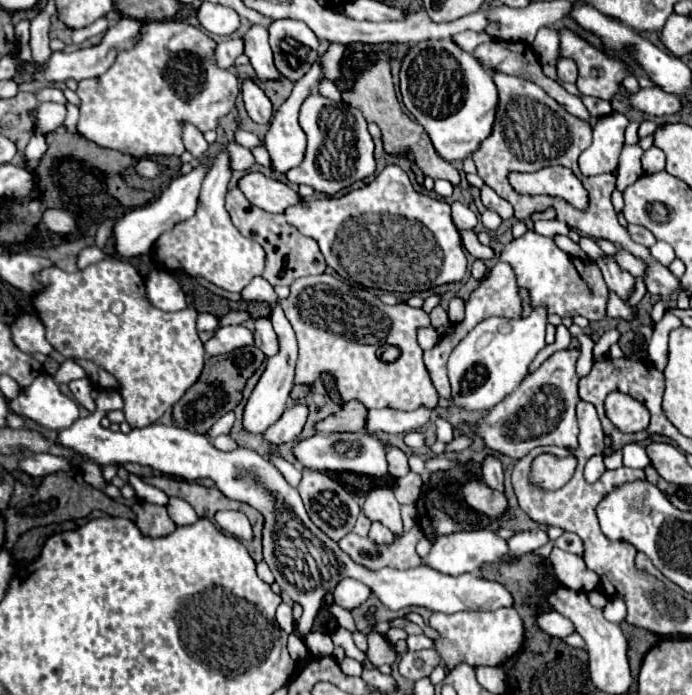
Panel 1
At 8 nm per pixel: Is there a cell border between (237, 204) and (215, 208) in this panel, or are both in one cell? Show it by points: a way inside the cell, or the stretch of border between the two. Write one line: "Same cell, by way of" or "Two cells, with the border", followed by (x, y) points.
Two cells, with the border (230, 187), (225, 198), (225, 208), (229, 213), (233, 226), (243, 236), (255, 240), (265, 249), (266, 262), (262, 275)

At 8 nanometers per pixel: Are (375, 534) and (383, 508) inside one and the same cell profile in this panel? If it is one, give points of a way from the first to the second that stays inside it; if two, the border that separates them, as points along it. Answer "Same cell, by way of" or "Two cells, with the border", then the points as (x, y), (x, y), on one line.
Two cells, with the border (372, 521), (381, 522), (381, 524), (384, 524), (395, 535)

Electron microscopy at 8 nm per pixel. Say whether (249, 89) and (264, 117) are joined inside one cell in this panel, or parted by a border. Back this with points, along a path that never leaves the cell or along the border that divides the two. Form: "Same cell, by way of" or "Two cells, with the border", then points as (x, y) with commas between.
Same cell, by way of (265, 114)

